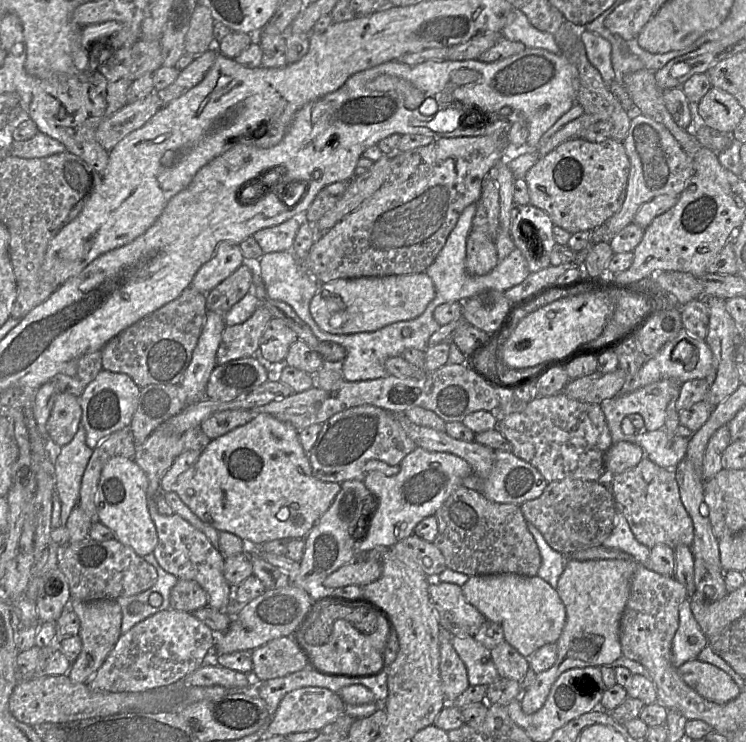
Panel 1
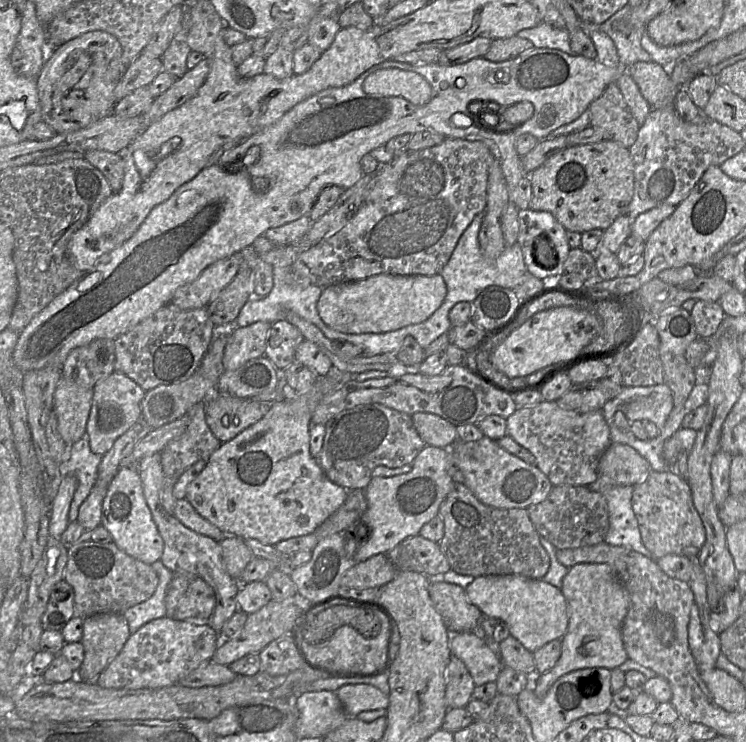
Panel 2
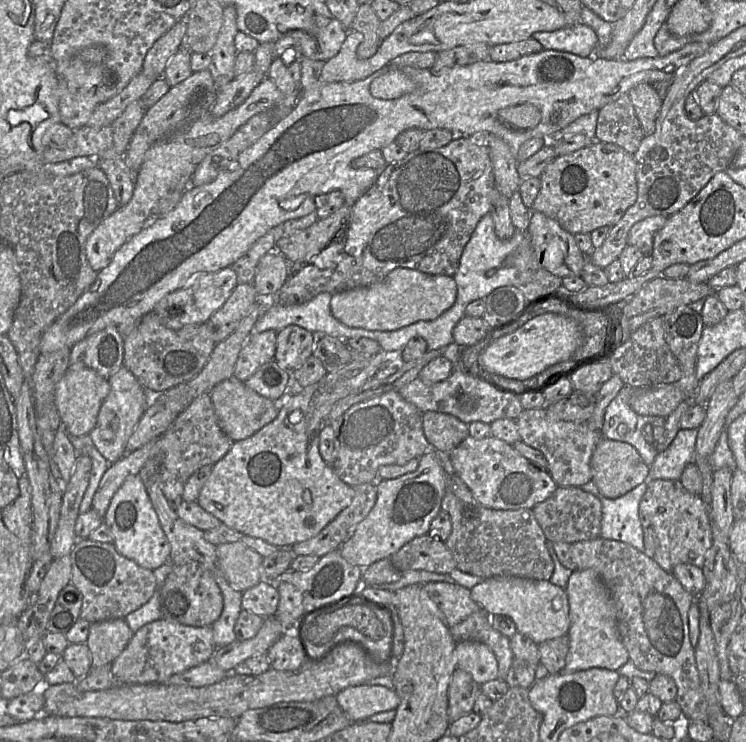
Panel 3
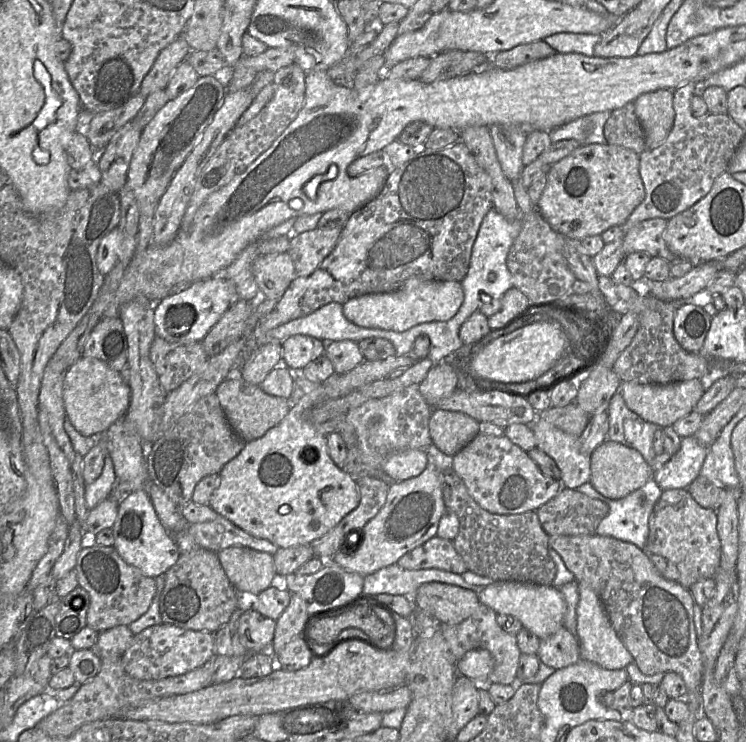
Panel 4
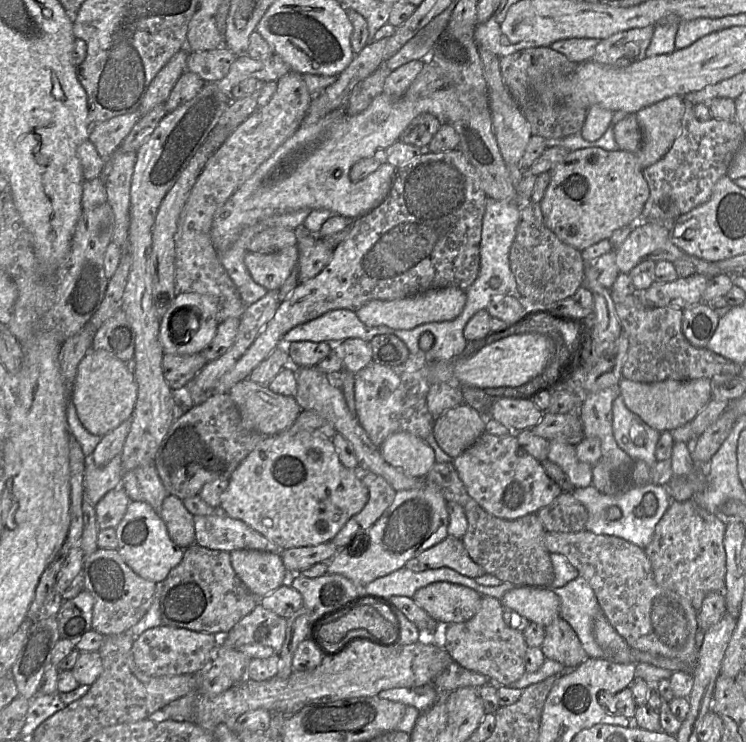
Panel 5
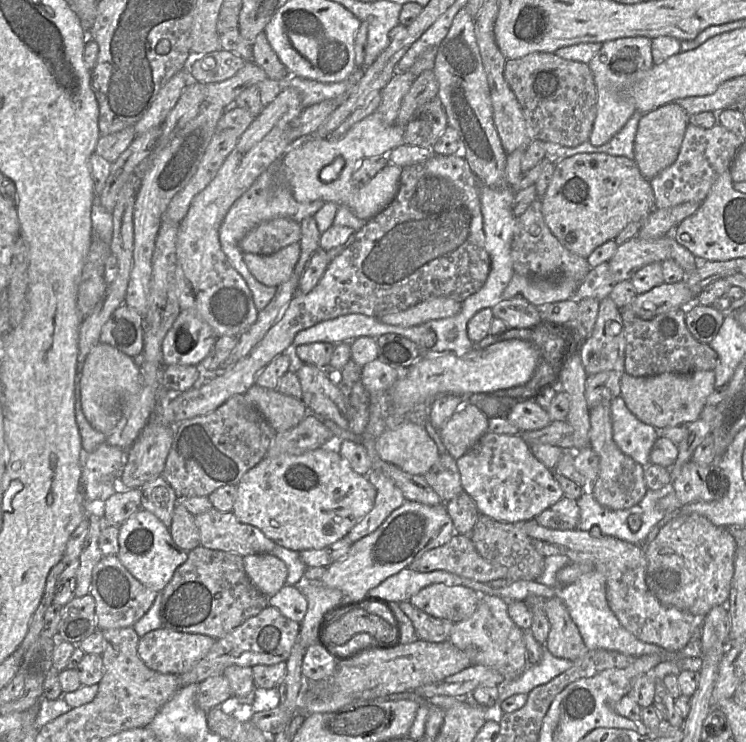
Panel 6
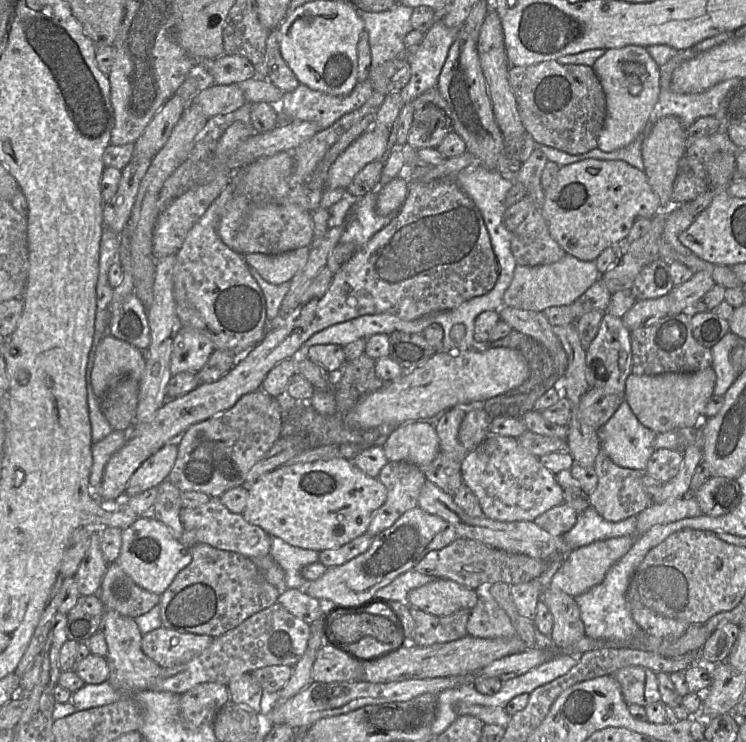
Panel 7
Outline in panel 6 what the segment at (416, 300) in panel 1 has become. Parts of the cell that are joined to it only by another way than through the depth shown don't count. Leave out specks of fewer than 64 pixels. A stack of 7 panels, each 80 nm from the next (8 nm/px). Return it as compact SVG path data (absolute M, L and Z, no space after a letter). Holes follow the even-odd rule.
M436 297L425 300L407 310L387 313L377 317L381 322L394 326L412 327L430 320L456 316L462 303L448 297Z

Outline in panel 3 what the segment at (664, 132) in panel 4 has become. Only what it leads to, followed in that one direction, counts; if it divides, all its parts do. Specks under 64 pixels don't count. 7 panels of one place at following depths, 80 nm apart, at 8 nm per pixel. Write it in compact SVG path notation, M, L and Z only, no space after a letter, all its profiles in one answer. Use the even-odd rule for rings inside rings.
M639 84L627 94L633 103L636 116L644 135L654 132L656 119L660 113L663 99L650 84Z

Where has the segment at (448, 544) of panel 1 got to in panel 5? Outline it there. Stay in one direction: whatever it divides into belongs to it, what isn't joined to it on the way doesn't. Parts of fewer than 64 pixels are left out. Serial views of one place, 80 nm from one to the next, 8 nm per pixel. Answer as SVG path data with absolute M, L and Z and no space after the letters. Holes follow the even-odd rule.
M451 462L435 463L424 479L436 486L447 502L456 502L464 508L468 526L461 540L471 559L480 565L486 574L494 575L502 582L516 586L552 589L550 585L554 580L554 569L550 552L544 544L546 530L536 513L514 520L489 514L467 493Z

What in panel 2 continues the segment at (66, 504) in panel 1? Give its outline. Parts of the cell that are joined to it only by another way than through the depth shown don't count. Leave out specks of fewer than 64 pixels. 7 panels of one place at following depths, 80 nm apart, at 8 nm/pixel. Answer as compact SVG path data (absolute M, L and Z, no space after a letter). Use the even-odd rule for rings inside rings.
M85 433L70 446L70 458L58 465L62 477L73 475L78 480L69 510L69 521L76 521L81 504L91 493L97 478L102 455L92 452L88 434Z

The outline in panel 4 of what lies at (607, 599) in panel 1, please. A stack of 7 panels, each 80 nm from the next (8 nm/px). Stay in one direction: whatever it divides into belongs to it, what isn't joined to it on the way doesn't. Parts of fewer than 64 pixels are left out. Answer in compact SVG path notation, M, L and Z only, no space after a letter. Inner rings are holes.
M578 584L579 602L577 605L576 636L579 640L581 659L596 663L608 670L625 669L634 662L633 656L613 628L598 595L589 586Z

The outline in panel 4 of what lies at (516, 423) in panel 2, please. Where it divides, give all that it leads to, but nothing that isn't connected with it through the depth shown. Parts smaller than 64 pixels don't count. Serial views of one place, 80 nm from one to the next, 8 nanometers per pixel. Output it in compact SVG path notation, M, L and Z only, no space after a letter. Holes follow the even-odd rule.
M539 415L530 424L536 440L536 448L549 455L557 464L561 472L560 482L563 487L576 489L590 481L590 457L581 451L580 437L567 434L552 424L541 420Z

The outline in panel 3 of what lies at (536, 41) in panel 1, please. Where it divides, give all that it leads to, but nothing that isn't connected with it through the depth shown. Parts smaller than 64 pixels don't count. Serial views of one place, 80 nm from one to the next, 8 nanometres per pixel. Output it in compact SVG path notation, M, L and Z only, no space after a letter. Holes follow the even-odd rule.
M584 24L551 32L537 32L532 38L539 41L544 50L563 51L580 57L594 57L599 47L597 34Z

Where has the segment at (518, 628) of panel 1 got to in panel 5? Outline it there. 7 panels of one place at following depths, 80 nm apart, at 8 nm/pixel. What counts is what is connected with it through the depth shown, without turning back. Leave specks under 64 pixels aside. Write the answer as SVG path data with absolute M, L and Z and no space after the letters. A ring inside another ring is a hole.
M517 586L508 591L500 601L504 608L545 628L560 616L560 599L550 587Z

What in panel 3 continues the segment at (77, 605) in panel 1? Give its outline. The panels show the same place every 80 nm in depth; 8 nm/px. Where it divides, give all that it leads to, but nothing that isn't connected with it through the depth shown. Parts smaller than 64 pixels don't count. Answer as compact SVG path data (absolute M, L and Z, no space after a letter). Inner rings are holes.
M123 618L91 623L86 645L92 669L111 664L126 648L133 632Z

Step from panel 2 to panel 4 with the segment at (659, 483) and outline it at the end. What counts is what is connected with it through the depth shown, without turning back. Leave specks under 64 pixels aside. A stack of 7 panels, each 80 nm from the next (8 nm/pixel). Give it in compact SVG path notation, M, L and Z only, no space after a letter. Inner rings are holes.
M686 489L663 490L649 516L649 536L643 551L665 579L687 589L700 579L714 579L721 562L716 511L700 506Z

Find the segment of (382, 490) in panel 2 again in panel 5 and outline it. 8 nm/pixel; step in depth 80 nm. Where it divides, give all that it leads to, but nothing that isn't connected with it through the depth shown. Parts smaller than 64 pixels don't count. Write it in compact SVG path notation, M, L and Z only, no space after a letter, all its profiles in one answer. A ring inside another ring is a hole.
M425 480L421 488L397 491L392 504L360 541L354 541L351 547L349 544L337 549L327 563L327 573L342 575L364 588L375 579L403 568L410 559L448 536L446 503L441 491Z

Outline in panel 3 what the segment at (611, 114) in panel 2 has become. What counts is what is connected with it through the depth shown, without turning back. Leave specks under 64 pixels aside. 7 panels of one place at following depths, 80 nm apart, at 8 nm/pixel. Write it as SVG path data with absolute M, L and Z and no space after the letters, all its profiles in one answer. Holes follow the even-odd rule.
M627 94L598 110L596 141L616 144L634 155L644 136Z

